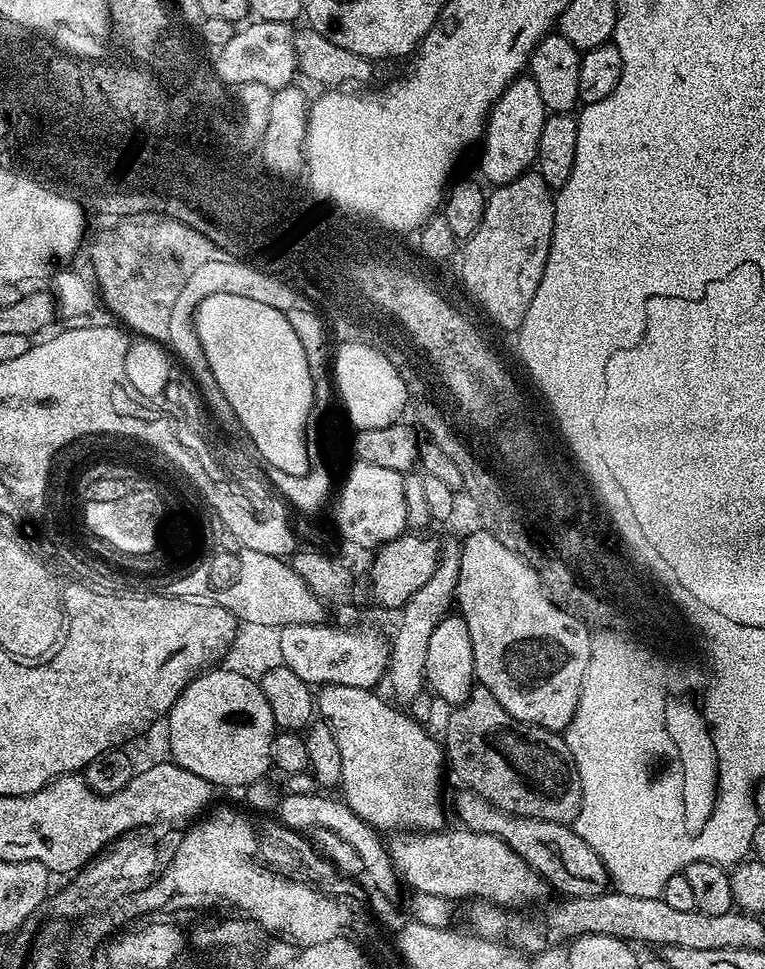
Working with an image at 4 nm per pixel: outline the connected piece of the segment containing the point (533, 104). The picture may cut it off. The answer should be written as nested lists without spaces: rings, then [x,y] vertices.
[[[521,74],[510,82],[510,86],[506,86],[504,93],[492,105],[492,113],[488,115],[486,131],[482,137],[484,149],[480,152],[480,172],[489,180],[489,185],[514,182],[514,178],[535,165],[538,138],[542,138],[542,126],[549,114],[531,75]]]

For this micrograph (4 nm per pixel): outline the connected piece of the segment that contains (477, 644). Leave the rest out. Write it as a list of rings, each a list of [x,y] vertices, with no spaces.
[[[475,530],[468,537],[463,538],[461,547],[461,570],[458,571],[458,584],[456,590],[455,607],[459,615],[464,617],[466,626],[470,626],[470,642],[474,646],[474,666],[476,667],[476,678],[479,687],[490,690],[498,702],[502,702],[504,709],[514,718],[518,718],[527,724],[537,724],[540,728],[548,728],[551,732],[563,733],[568,723],[574,718],[576,708],[580,705],[582,694],[582,682],[586,678],[586,666],[590,666],[590,650],[592,649],[593,633],[588,632],[589,625],[583,620],[576,620],[570,614],[566,614],[548,597],[538,574],[527,564],[514,550],[502,546],[494,534],[483,530]]]

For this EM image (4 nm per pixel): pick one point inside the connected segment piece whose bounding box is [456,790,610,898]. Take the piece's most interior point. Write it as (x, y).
(555, 851)

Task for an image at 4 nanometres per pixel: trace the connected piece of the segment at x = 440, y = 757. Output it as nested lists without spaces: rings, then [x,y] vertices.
[[[326,684],[319,689],[318,695],[314,700],[314,708],[323,719],[332,725],[334,738],[338,738],[338,750],[342,753],[342,778],[340,779],[340,788],[342,789],[342,799],[344,803],[358,814],[370,827],[377,830],[384,828],[396,828],[392,830],[415,830],[417,832],[438,832],[445,827],[444,824],[444,804],[440,801],[440,779],[446,776],[446,757],[441,741],[436,740],[427,732],[425,725],[421,721],[413,718],[407,711],[393,706],[387,699],[383,700],[377,693],[370,688],[359,688],[358,686],[338,686],[337,684]]]

